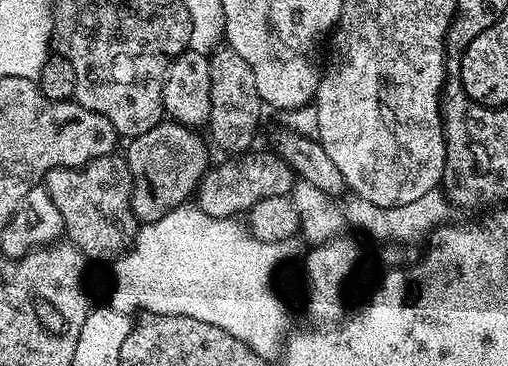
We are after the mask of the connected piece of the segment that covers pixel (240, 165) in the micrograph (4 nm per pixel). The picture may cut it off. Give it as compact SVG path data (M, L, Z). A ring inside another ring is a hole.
M265 151L259 156L242 154L237 158L227 159L230 160L227 164L215 163L198 183L197 208L212 218L224 220L237 217L237 212L239 214L249 212L252 206L256 206L256 202L260 202L264 198L287 195L294 187L296 177L279 156L274 155L273 151Z

